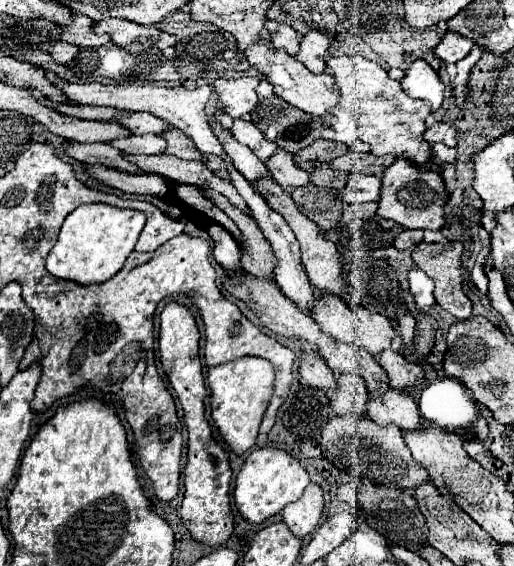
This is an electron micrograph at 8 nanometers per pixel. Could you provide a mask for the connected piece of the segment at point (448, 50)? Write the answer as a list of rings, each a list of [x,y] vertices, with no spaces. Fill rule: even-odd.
[[[448,31],[446,37],[436,45],[434,53],[444,63],[458,63],[460,59],[464,59],[470,53],[472,47],[474,47],[474,43],[470,39],[464,39],[460,35],[452,35]]]

